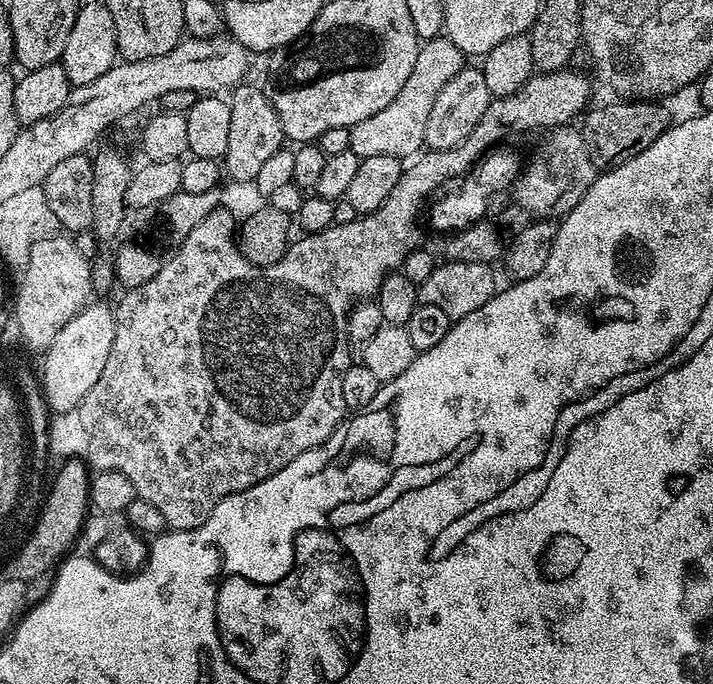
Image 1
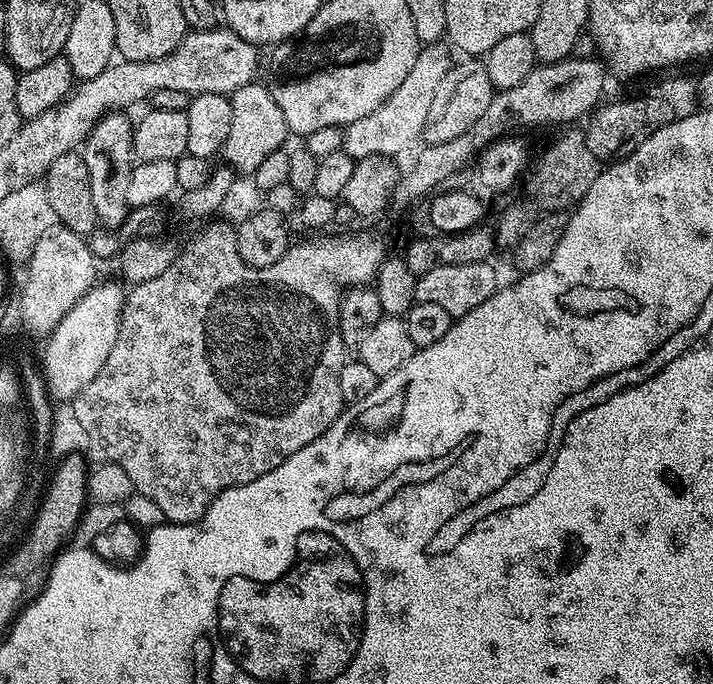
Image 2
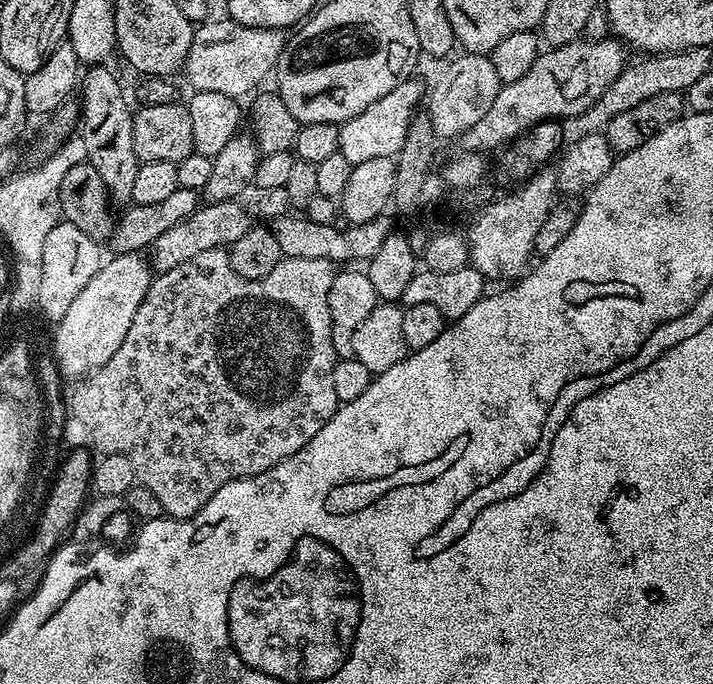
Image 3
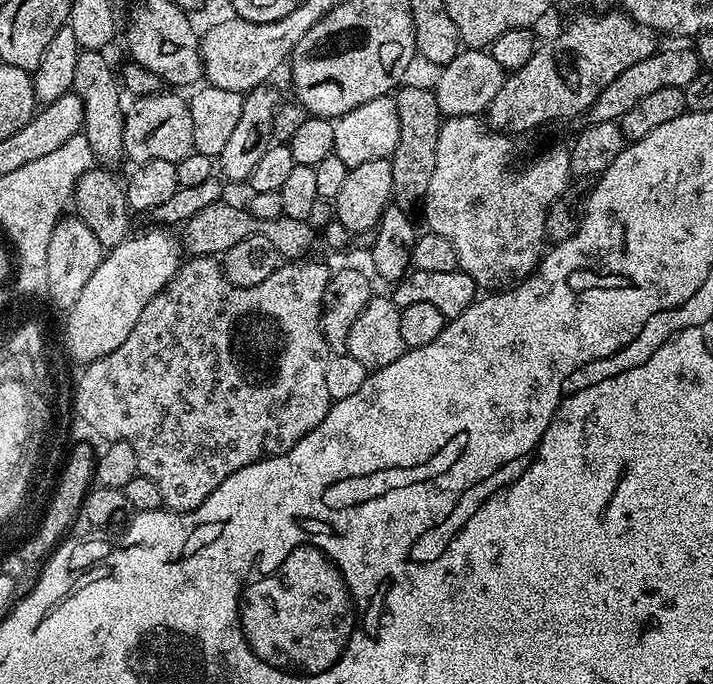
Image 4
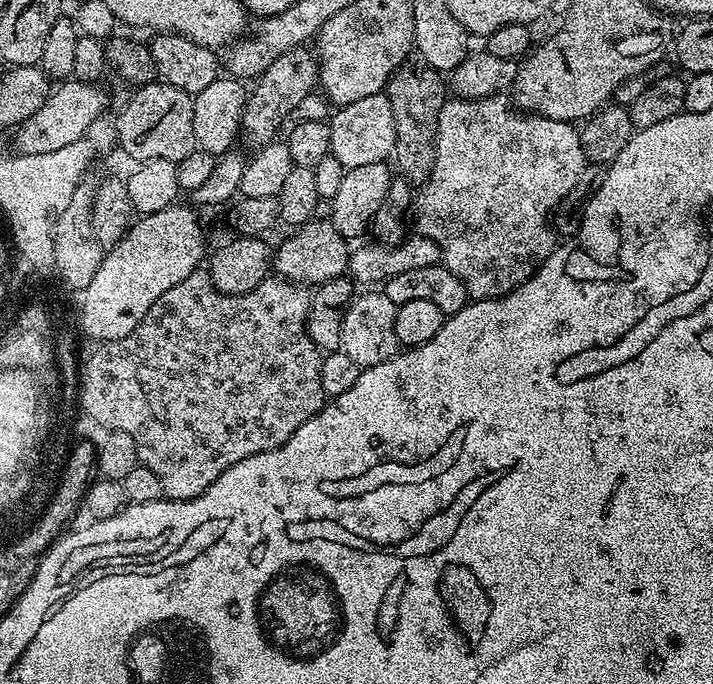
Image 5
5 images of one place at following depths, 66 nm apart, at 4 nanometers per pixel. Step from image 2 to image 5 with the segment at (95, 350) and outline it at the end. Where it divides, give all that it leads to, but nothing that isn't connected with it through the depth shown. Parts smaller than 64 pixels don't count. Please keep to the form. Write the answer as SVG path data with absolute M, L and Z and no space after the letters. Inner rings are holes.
M177 202L166 210L158 210L158 214L140 216L128 233L105 251L102 266L90 278L90 286L84 288L78 307L78 328L92 342L126 338L170 286L178 286L182 278L201 267L205 259L204 228L196 217L197 209L192 208Z

